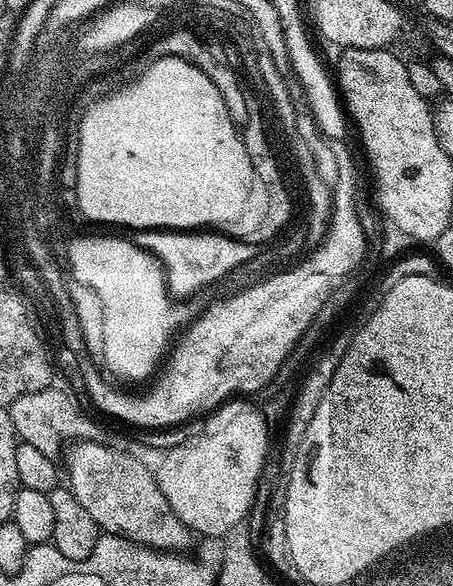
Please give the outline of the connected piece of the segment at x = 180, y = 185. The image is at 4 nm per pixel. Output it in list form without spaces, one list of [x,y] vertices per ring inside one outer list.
[[[156,58],[141,75],[132,82],[122,85],[104,97],[97,98],[84,111],[81,126],[77,132],[77,187],[82,195],[84,212],[92,218],[117,218],[121,226],[127,228],[164,228],[167,230],[193,230],[194,228],[217,228],[220,222],[229,222],[232,218],[240,219],[246,213],[245,205],[249,202],[249,193],[255,190],[255,177],[252,162],[249,159],[251,150],[245,147],[243,139],[237,135],[238,127],[219,96],[219,88],[207,80],[207,76],[198,66],[192,66],[182,58]]]

